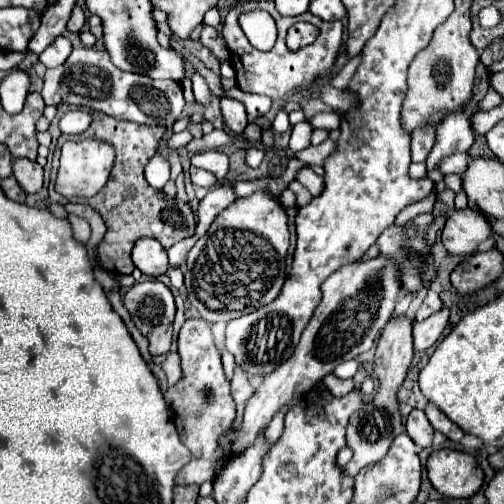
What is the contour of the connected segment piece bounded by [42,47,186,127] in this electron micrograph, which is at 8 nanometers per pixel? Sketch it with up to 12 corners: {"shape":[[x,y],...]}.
{"shape":[[74,49],[48,69],[46,105],[82,105],[162,127],[186,105],[178,81],[122,71]]}

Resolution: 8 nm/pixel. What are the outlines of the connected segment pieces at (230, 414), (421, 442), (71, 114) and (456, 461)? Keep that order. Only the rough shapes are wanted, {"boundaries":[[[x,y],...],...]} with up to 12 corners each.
{"boundaries":[[[210,323],[178,335],[182,379],[164,393],[192,463],[176,485],[214,477],[236,417]],[[412,409],[406,431],[420,449],[432,445],[434,429],[424,411]],[[68,111],[60,119],[66,135],[80,135],[90,127],[88,111]],[[434,451],[426,469],[448,497],[472,497],[484,481],[476,459]]]}

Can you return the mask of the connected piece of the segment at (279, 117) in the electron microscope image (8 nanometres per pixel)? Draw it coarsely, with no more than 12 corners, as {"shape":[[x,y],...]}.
{"shape":[[284,109],[276,111],[272,129],[280,135],[290,131],[288,113]]}

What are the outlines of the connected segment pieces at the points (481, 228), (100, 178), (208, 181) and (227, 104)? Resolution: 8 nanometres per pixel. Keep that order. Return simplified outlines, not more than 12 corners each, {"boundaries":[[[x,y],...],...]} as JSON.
{"boundaries":[[[476,209],[450,213],[442,243],[452,255],[468,257],[492,235]],[[104,141],[61,148],[56,191],[92,197],[108,181],[114,149]],[[190,167],[194,185],[214,187],[220,181],[210,171]],[[220,99],[220,111],[230,131],[242,133],[246,111],[240,101]]]}

